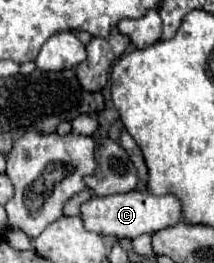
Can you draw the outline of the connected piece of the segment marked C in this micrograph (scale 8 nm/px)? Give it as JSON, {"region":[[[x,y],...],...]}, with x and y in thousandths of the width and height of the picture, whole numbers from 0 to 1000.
{"region":[[[607,726],[579,741],[505,741],[505,749],[430,749],[383,772],[374,825],[393,840],[393,871],[458,894],[533,894],[551,909],[645,901],[664,886],[729,886],[766,863],[822,856],[850,833],[841,764],[813,741],[710,741],[692,726]]]}

